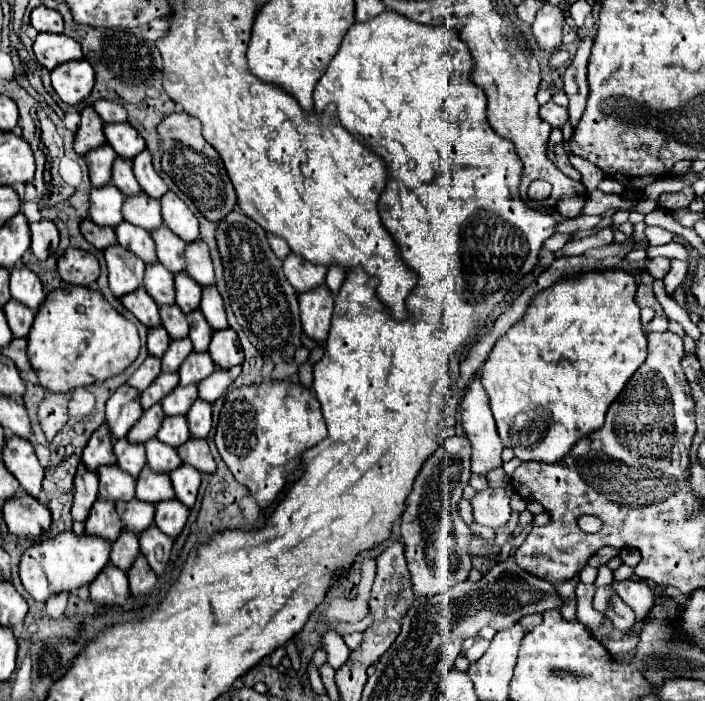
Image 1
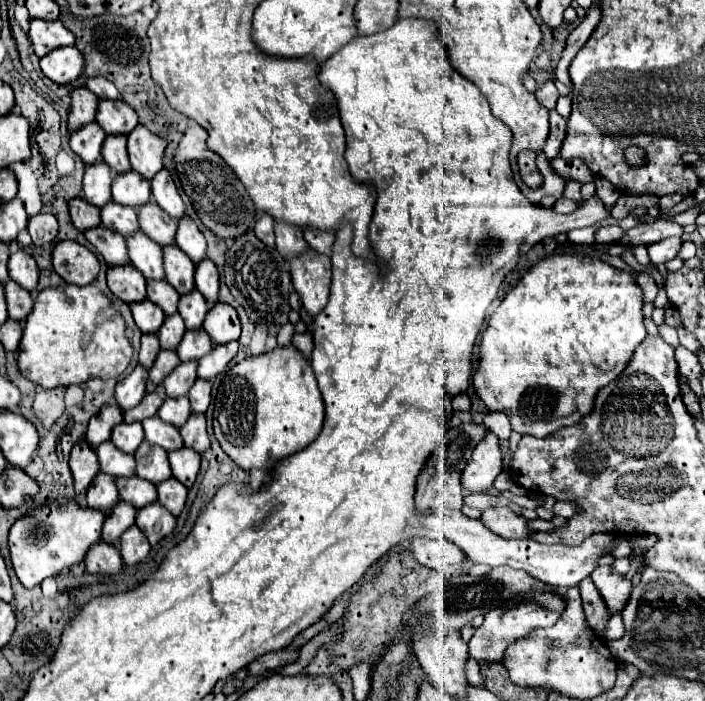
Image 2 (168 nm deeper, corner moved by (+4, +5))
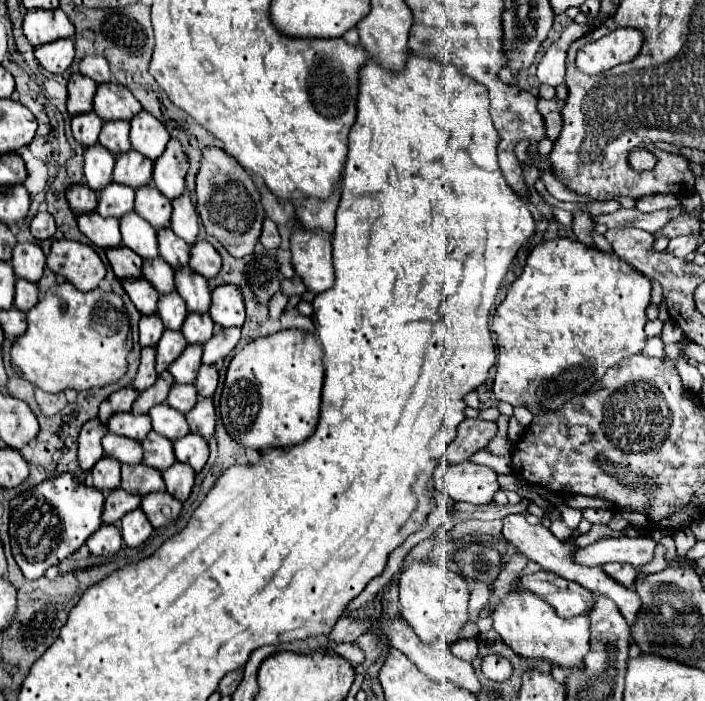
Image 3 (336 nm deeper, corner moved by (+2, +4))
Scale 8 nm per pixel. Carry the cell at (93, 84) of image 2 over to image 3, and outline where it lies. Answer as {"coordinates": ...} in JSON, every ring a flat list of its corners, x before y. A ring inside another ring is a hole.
{"coordinates":[[92,54,92,56,86,56,80,60,80,72,88,78,92,78,96,84,102,84,102,82,112,82,112,74,110,74,110,68,108,68,108,62,106,58,100,58,98,54]]}

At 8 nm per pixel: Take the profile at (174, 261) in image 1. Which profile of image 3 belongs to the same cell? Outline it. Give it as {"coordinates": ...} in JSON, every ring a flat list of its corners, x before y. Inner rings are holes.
{"coordinates":[[154,184,138,188,134,210,142,218,146,218,156,230,170,224,170,214,172,214,170,200,164,194,160,194,160,190]]}

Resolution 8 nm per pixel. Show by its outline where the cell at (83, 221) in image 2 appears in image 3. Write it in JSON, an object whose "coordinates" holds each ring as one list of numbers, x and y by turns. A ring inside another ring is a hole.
{"coordinates":[[78,184,78,186,72,186,68,192,66,192,66,200,70,204,70,208,76,212,76,214,82,214,82,212,92,212,98,204,98,196,94,192,88,190,86,184]]}

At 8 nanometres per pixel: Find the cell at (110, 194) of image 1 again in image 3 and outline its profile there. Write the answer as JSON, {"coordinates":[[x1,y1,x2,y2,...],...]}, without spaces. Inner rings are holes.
{"coordinates":[[102,144,84,148,84,176,92,190,100,192,112,180,114,156]]}

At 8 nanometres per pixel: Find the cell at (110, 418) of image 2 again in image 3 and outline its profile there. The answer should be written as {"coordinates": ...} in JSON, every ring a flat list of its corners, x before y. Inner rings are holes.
{"coordinates":[[126,386,126,388,116,390,114,394,110,394,110,398,106,398,106,400,102,402,98,418,102,418,102,422,106,424,112,414,130,410,130,408,132,408,132,402,134,402,136,398,138,398,138,390,134,390,132,386]]}

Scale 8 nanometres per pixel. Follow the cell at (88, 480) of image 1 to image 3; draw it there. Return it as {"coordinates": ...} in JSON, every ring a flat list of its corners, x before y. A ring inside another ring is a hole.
{"coordinates":[[98,418,86,422,80,430,78,438,78,462,84,472,92,470,92,466,104,456,100,440,108,434,108,426,102,424]]}

